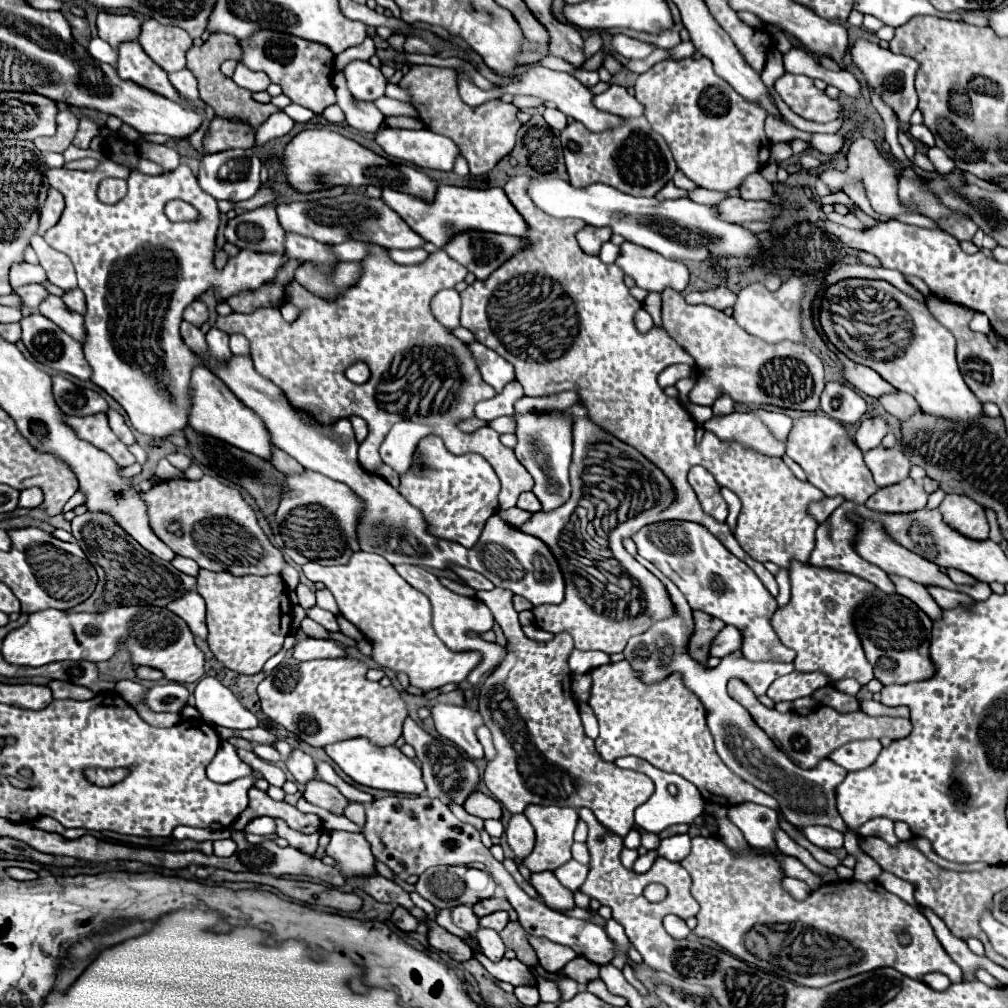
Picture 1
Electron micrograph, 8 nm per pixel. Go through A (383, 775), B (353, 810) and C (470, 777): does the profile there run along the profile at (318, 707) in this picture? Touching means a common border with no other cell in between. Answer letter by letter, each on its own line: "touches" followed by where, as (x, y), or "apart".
A: touches (357, 737)
B: apart
C: touches (402, 725)

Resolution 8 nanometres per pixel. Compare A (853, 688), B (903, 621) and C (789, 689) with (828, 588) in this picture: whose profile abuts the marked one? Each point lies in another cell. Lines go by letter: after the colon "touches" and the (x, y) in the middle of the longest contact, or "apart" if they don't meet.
A: touches (849, 678)
B: touches (858, 634)
C: touches (814, 672)

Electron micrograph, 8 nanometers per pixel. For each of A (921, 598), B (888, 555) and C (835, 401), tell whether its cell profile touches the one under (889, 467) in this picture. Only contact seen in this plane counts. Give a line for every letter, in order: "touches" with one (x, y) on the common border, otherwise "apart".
A: apart
B: apart
C: apart

